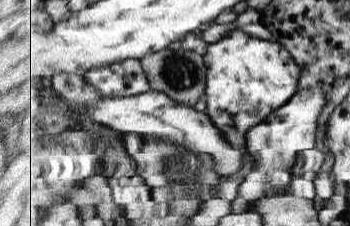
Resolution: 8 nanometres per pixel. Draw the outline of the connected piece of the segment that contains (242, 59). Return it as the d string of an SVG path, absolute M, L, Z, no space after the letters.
M234 30L222 37L218 42L209 44L204 52L204 61L207 69L206 111L217 128L222 130L222 136L235 148L243 152L243 165L241 171L230 178L230 182L238 188L244 182L244 176L256 170L255 158L247 151L248 132L256 128L260 122L270 118L276 110L288 104L300 89L299 82L303 70L289 50L278 42L270 42L244 34L242 30Z

